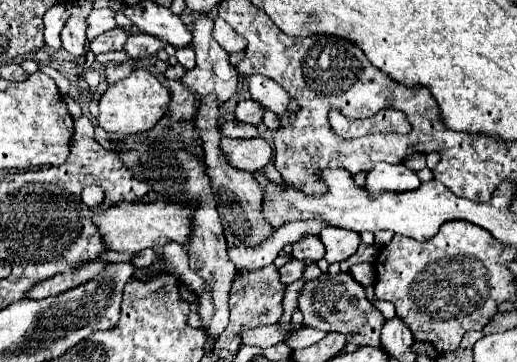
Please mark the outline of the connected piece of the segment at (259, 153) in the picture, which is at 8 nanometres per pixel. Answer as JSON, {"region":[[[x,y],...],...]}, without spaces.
{"region":[[[221,135],[219,147],[225,153],[227,163],[231,167],[243,169],[249,173],[263,169],[273,155],[273,149],[261,137],[257,137],[257,139],[223,139],[223,135]]]}

